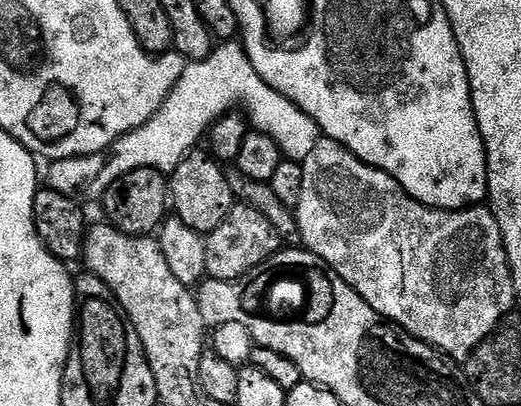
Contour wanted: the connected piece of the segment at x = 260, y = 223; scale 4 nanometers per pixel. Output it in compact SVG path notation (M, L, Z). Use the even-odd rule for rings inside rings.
M238 202L226 214L224 221L206 237L205 266L207 276L213 280L242 281L242 276L261 267L267 259L268 263L280 251L279 244L281 245L277 230L273 230L273 225L265 219L265 214L253 210L253 206Z

